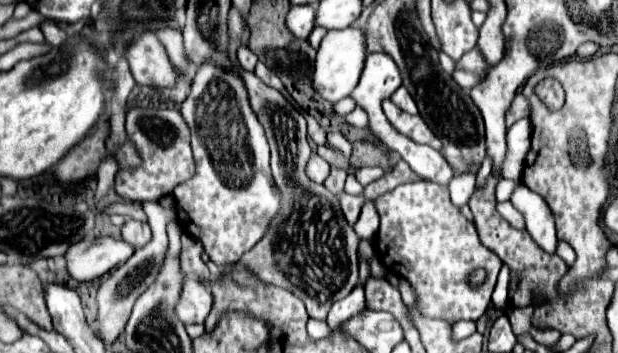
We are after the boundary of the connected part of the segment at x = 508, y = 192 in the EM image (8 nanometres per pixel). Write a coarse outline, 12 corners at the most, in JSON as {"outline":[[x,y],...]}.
{"outline":[[500,180],[496,188],[496,200],[510,200],[518,182]]}

